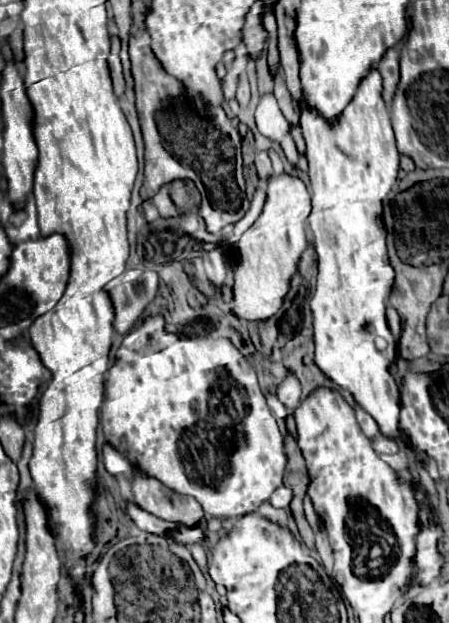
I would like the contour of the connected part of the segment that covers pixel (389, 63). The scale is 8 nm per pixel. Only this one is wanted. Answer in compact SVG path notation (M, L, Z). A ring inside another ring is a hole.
M389 49L385 57L379 61L377 71L383 77L383 99L391 103L395 97L395 89L399 85L399 51Z

